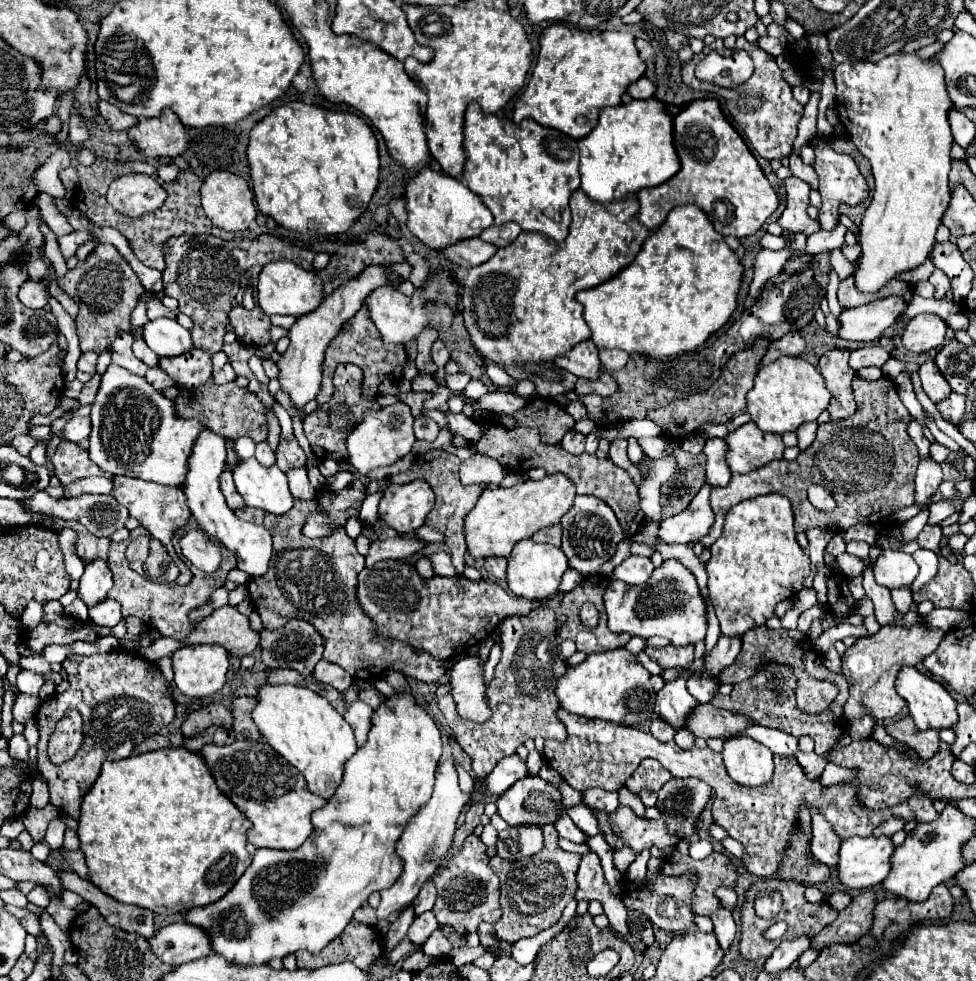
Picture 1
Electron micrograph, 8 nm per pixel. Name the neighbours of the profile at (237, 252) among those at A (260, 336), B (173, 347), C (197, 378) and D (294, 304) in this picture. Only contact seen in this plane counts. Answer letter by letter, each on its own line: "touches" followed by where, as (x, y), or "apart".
A: touches (228, 314)
B: touches (192, 339)
C: touches (204, 349)
D: touches (291, 261)

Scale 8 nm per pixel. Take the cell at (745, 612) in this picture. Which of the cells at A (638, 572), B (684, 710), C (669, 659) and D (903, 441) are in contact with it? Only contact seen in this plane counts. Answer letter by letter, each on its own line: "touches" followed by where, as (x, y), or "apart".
A: apart
B: apart
C: apart
D: touches (754, 497)

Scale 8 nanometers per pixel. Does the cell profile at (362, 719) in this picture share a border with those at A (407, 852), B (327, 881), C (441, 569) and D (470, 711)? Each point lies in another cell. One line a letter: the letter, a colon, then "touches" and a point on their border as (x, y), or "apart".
A: apart
B: touches (370, 730)
C: apart
D: apart

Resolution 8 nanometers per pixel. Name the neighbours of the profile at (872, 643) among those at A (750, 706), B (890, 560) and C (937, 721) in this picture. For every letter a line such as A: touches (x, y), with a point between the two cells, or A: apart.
A: touches (848, 695)
B: apart
C: touches (895, 684)

